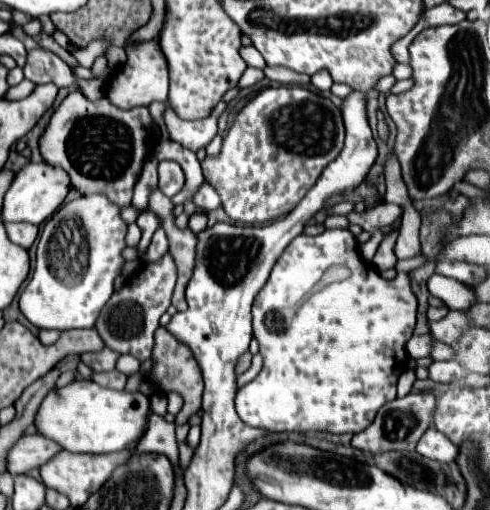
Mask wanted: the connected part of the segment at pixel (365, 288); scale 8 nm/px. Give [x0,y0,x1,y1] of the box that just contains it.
[236,229,416,433]

